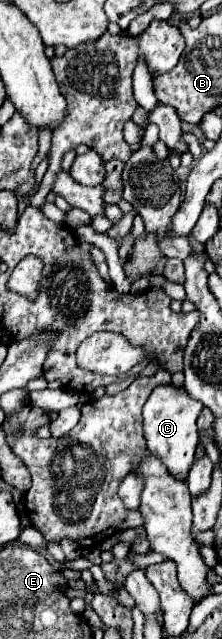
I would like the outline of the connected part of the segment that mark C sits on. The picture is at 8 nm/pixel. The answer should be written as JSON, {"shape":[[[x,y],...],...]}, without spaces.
{"shape":[[[160,385],[154,389],[144,405],[144,439],[148,449],[166,465],[168,473],[178,481],[186,481],[188,471],[194,463],[194,453],[198,445],[196,419],[204,409],[200,401],[194,401],[186,389],[176,389],[174,385]]]}

